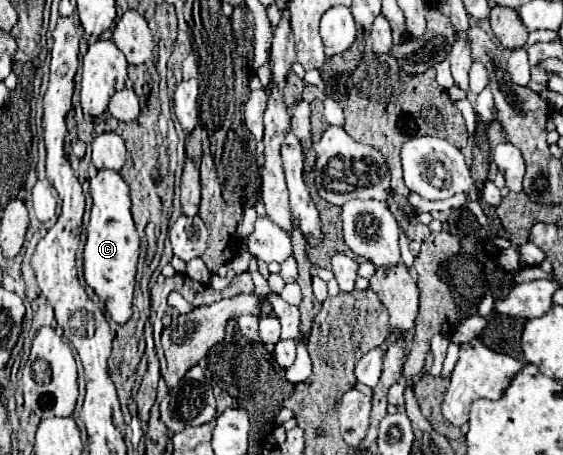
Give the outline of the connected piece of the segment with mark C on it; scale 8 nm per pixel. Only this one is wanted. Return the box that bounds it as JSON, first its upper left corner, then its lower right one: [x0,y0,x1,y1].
[84,171,140,325]

